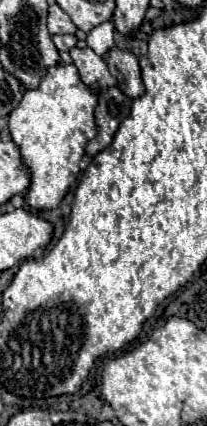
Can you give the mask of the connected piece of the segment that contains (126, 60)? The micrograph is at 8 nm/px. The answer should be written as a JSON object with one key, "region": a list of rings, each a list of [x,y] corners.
{"region":[[[113,47],[109,51],[107,67],[109,67],[111,75],[117,79],[117,87],[127,97],[137,99],[137,97],[141,97],[145,93],[145,87],[143,87],[143,81],[141,81],[139,63],[137,63],[137,57],[133,53]]]}

